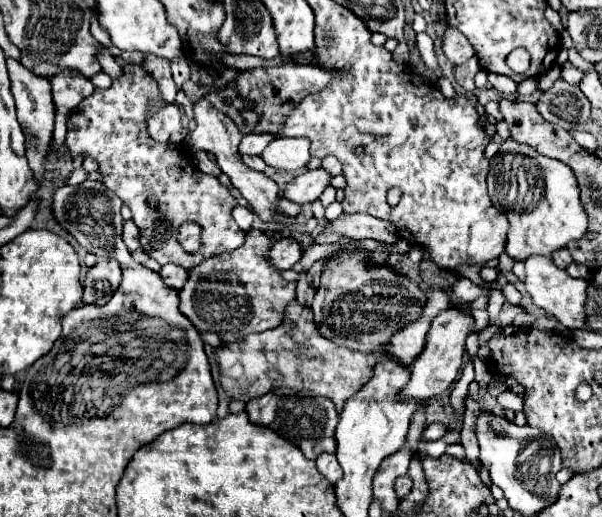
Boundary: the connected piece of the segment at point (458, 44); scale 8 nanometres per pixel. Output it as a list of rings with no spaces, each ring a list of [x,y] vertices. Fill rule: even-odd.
[[[447,25],[445,29],[445,41],[443,41],[443,53],[447,55],[449,61],[453,61],[455,65],[465,63],[467,59],[471,59],[475,55],[471,43],[467,43],[467,39],[455,31],[453,27]]]

